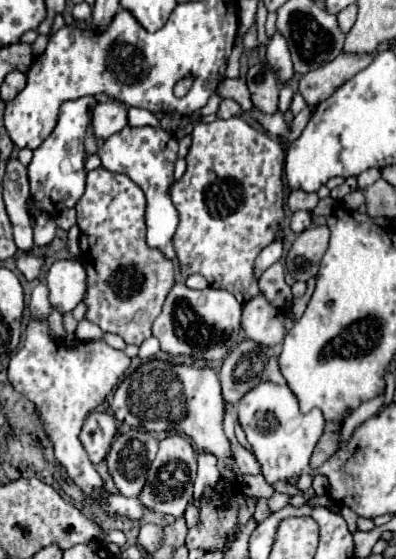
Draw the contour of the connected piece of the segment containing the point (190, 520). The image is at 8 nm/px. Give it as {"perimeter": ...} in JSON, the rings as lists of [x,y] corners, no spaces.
{"perimeter":[[[191,496],[184,512],[184,517],[186,519],[186,525],[188,528],[194,527],[198,524],[199,521],[199,513],[198,509],[194,505],[194,499]]]}

